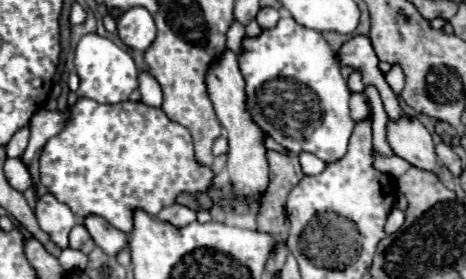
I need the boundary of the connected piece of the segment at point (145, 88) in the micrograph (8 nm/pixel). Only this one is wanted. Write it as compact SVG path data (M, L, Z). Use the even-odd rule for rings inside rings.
M140 73L140 93L142 93L142 101L150 107L160 107L162 105L162 91L158 81L150 75L150 73Z

